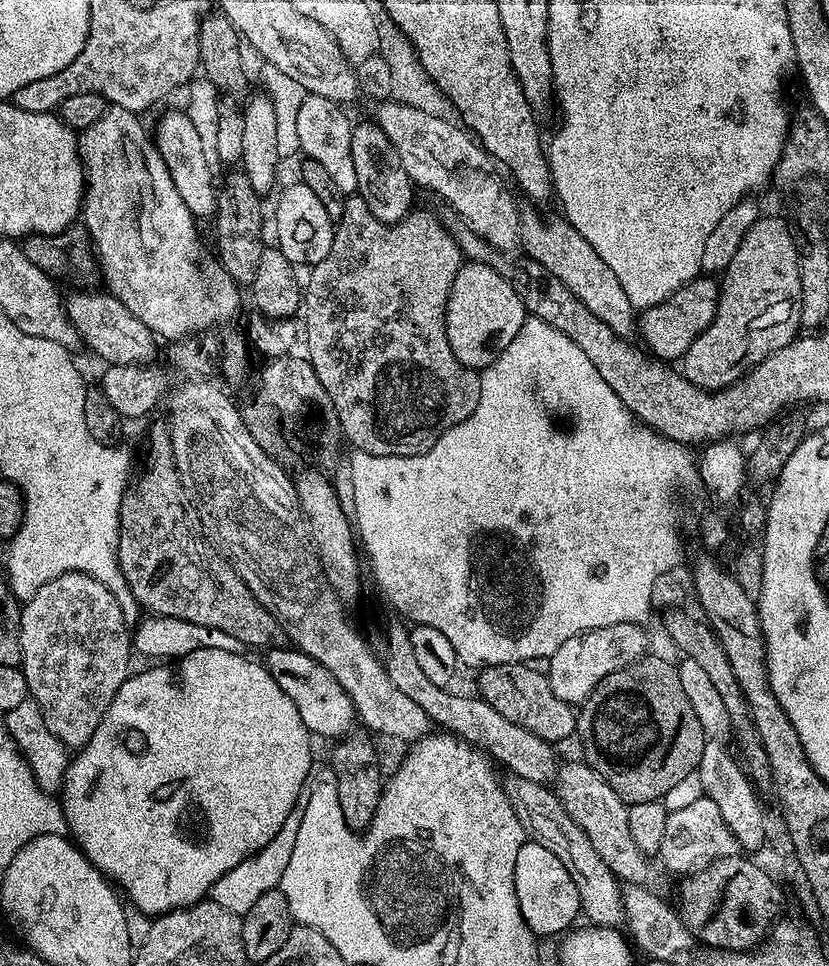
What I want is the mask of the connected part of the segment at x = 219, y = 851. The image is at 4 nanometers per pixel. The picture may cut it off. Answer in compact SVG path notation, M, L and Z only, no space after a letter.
M217 648L194 650L194 654L181 656L177 664L160 662L152 666L156 668L148 668L145 672L133 671L128 679L122 682L118 694L114 694L114 702L110 702L90 742L86 742L84 747L71 757L64 775L63 821L71 839L84 853L85 858L103 872L121 893L127 896L128 892L127 899L130 904L132 899L133 906L140 912L149 912L149 917L155 918L163 916L165 912L188 908L191 904L205 899L211 893L214 882L218 882L218 878L222 878L226 870L234 870L238 862L262 850L262 846L266 846L266 842L270 842L270 838L274 838L274 834L282 830L282 822L286 822L309 783L310 773L313 771L313 737L298 715L294 702L286 698L285 692L278 687L278 682L274 682L267 667L261 661L259 664L248 656L240 655L239 651Z

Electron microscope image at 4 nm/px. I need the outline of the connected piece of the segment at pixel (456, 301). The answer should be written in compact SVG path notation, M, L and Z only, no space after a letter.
M461 263L446 305L446 338L450 338L450 350L454 350L454 358L458 358L462 366L477 370L490 366L490 362L494 362L494 358L498 358L498 354L502 354L502 350L514 342L514 334L522 330L525 319L524 299L514 290L511 280L503 271L488 264Z

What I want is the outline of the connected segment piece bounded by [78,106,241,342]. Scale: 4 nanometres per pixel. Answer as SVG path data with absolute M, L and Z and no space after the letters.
M109 106L102 114L102 118L98 118L98 122L94 122L92 126L79 133L80 162L84 165L86 177L82 205L82 227L88 231L90 248L94 253L98 272L102 277L102 284L104 280L103 287L111 292L114 298L118 298L118 302L122 302L126 306L126 310L130 310L130 314L134 314L134 318L138 318L138 322L142 322L142 326L150 329L153 336L161 341L180 342L196 334L192 332L204 332L207 328L214 327L215 324L224 324L227 320L234 319L236 311L240 308L241 289L232 281L230 274L226 274L219 259L210 252L208 256L203 242L200 241L200 232L196 229L197 217L193 216L190 210L186 210L186 202L182 202L182 198L178 195L178 190L174 186L174 178L170 178L170 170L166 170L166 162L162 162L162 154L156 148L155 139L150 135L149 129L148 132L144 129L144 124L140 120L143 119L137 113L125 108Z

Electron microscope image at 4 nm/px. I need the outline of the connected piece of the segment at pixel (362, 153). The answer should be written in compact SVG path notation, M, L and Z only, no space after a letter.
M353 123L350 159L354 162L354 175L358 178L356 192L364 199L366 206L370 206L370 214L374 214L374 218L387 224L396 224L413 211L412 179L406 174L406 166L402 166L402 158L398 158L398 150L394 150L390 138L376 123Z

